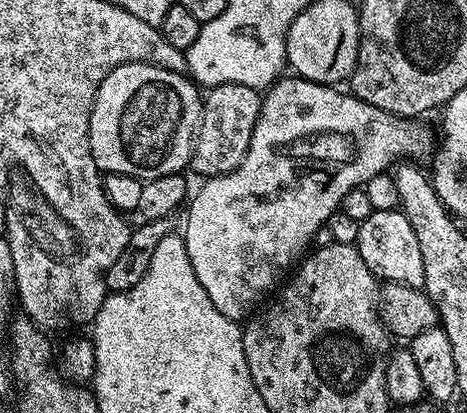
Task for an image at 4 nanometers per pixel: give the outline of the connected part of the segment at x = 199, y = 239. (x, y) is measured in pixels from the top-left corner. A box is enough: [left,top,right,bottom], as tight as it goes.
[181,74,436,322]

